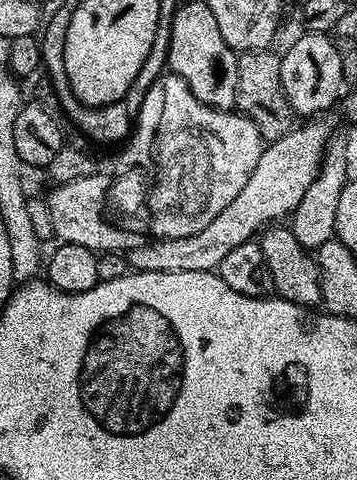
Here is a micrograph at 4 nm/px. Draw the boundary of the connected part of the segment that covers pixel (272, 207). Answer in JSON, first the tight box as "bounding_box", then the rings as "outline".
{"bounding_box":[127,119,330,273],"outline":[[[308,119],[305,125],[297,124],[288,133],[276,141],[267,142],[260,150],[260,158],[250,175],[246,179],[246,187],[238,191],[236,198],[210,222],[202,231],[189,237],[166,237],[153,240],[153,245],[142,243],[138,248],[127,254],[129,266],[133,270],[145,273],[210,273],[219,270],[222,259],[234,251],[234,247],[242,247],[242,243],[253,240],[265,227],[271,226],[279,217],[287,218],[298,207],[302,195],[306,195],[306,187],[316,178],[316,174],[324,160],[325,152],[330,144],[328,125],[320,119]]]}

